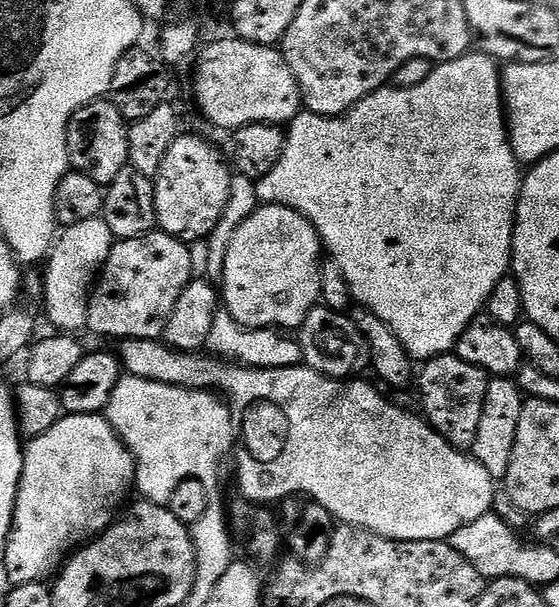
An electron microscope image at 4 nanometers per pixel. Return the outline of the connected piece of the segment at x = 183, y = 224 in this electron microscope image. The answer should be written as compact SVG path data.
M190 134L179 136L168 148L168 156L164 156L164 164L160 164L160 172L153 179L157 229L187 244L194 244L197 238L206 240L228 204L232 170L228 162L227 166L216 147Z

